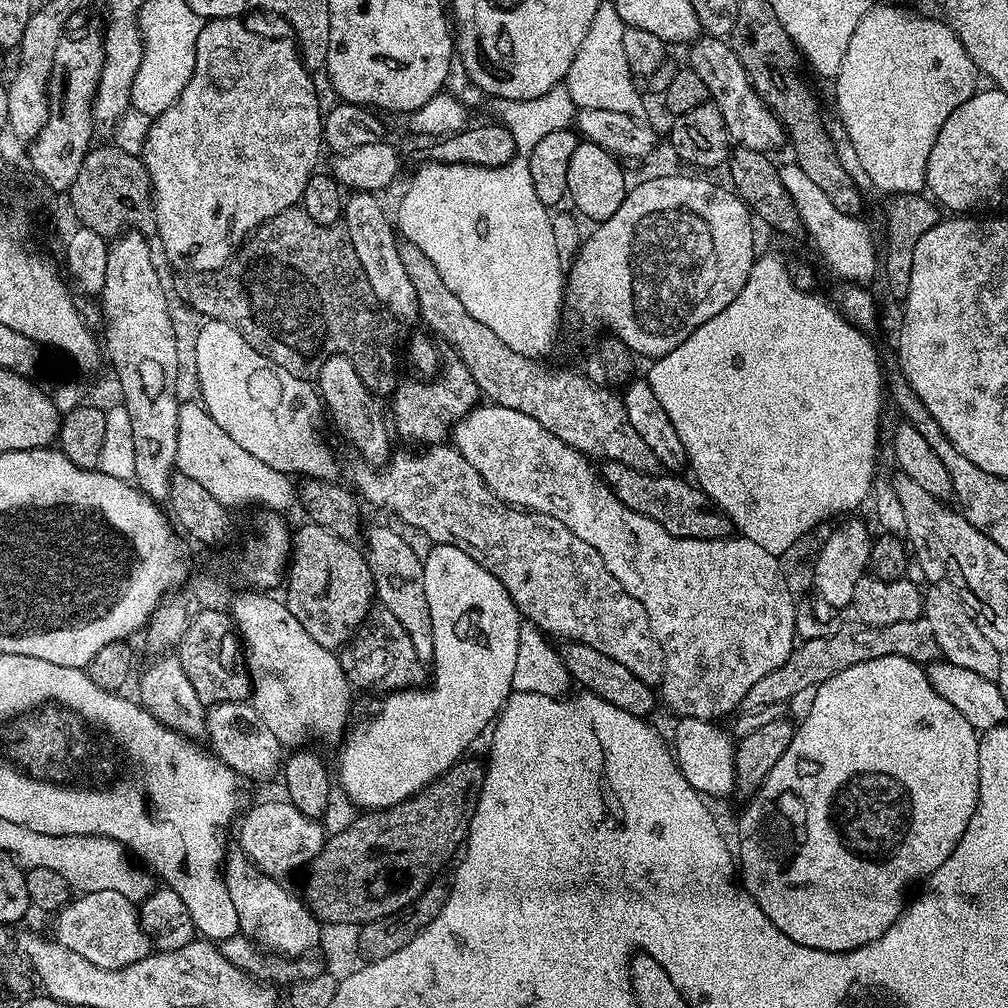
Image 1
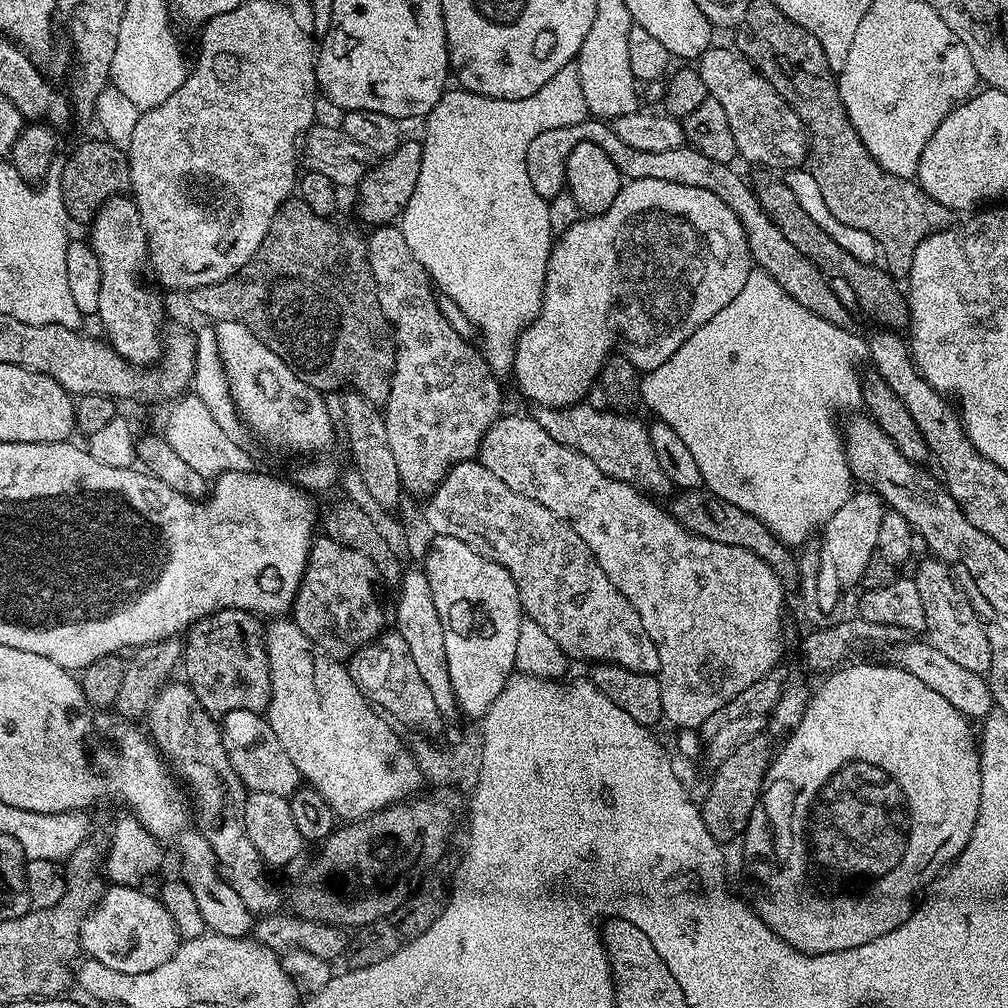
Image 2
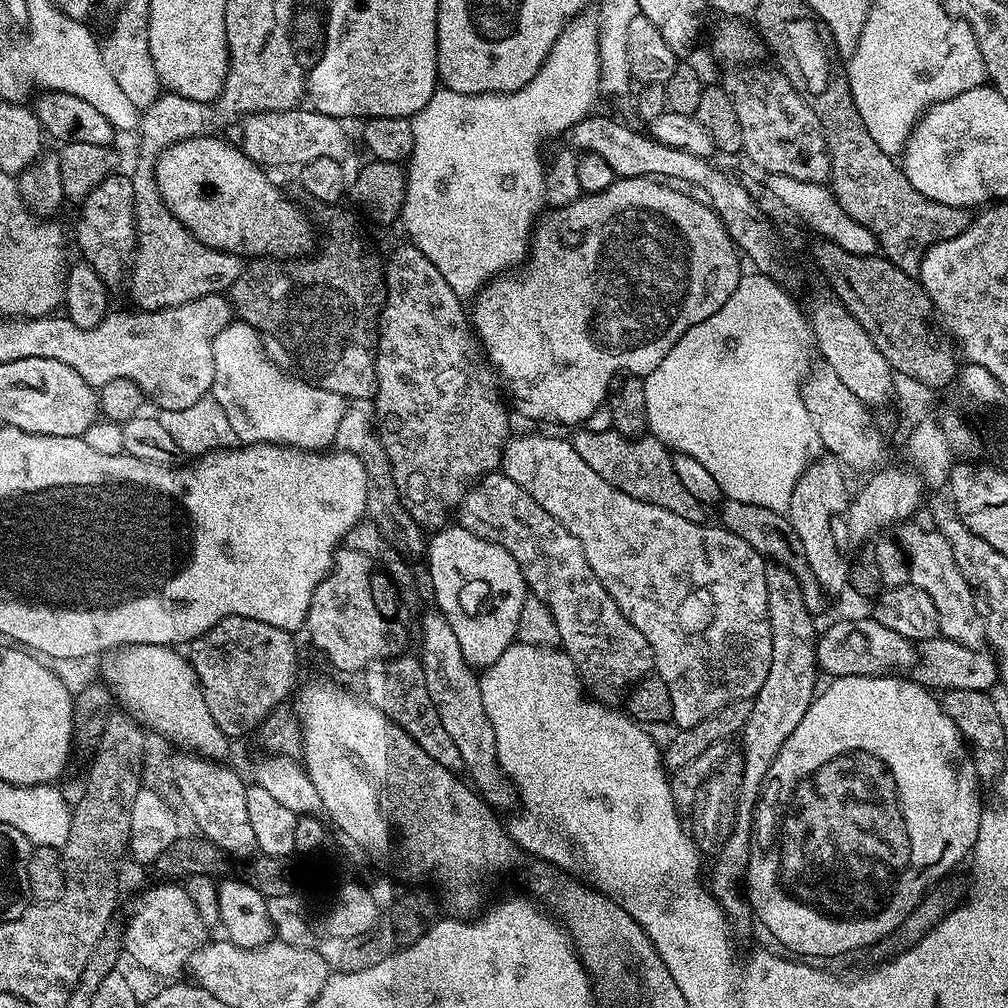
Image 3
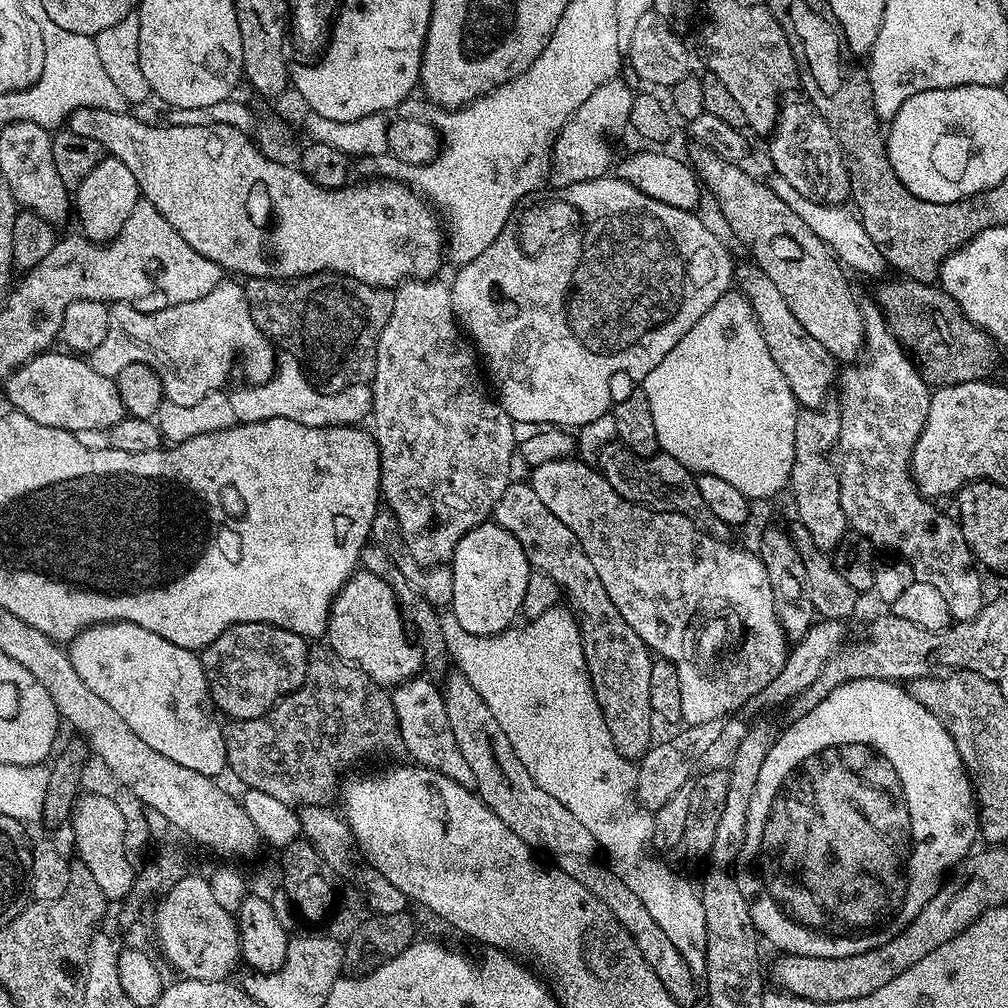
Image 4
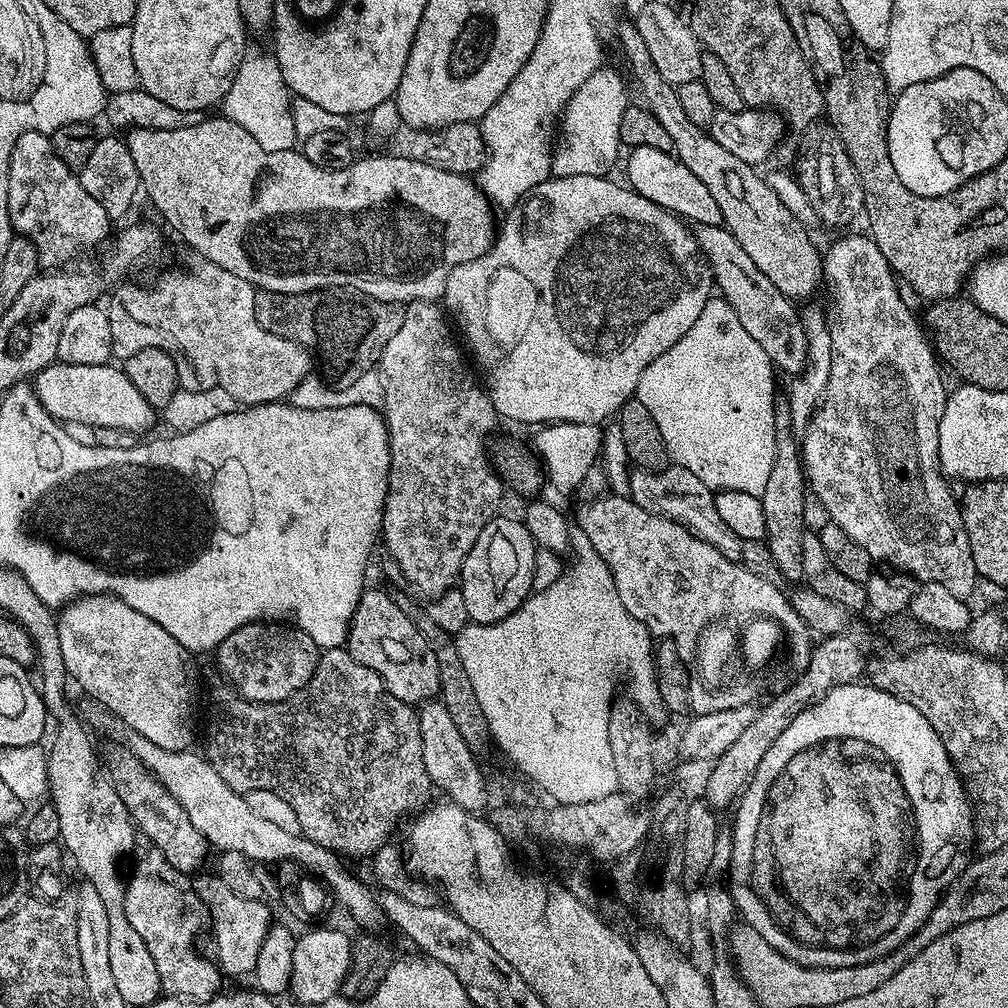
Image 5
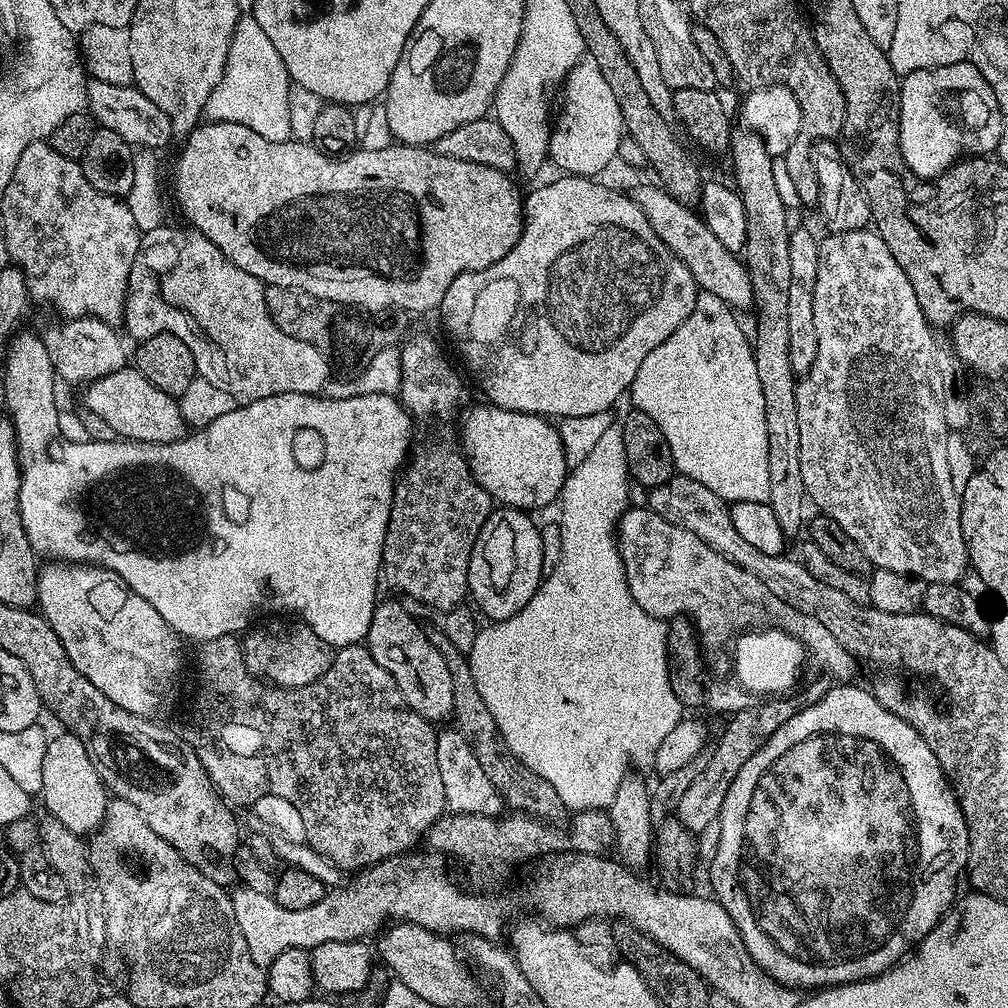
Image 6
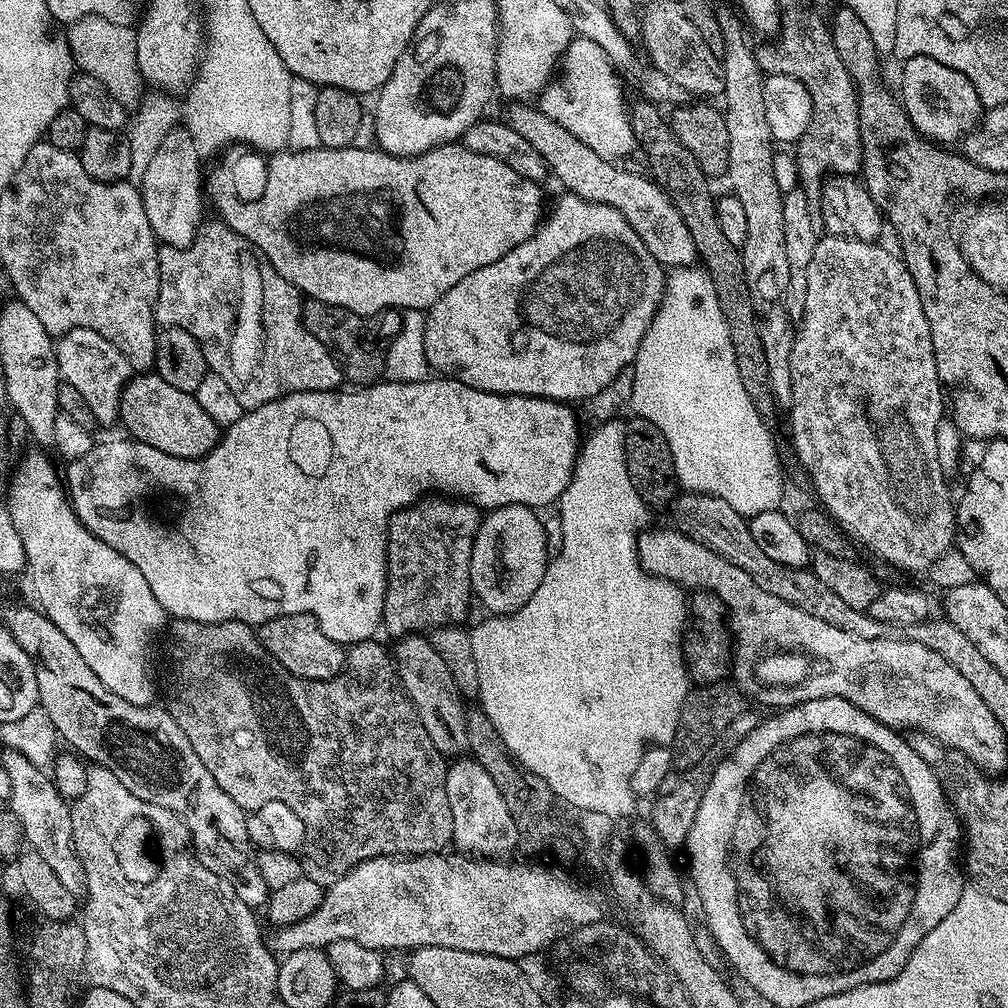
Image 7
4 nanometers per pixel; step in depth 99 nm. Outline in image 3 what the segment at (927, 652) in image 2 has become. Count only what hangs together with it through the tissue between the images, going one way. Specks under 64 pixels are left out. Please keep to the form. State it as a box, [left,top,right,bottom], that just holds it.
[816,618,918,678]

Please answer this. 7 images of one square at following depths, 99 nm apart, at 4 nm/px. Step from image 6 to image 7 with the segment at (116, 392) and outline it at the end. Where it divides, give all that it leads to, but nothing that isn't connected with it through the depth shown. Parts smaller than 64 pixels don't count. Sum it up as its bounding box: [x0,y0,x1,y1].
[120,374,222,460]

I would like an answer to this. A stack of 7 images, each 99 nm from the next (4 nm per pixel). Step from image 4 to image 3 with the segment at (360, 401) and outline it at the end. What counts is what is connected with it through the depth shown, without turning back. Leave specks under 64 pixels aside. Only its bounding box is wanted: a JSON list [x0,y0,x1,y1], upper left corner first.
[210,322,349,452]

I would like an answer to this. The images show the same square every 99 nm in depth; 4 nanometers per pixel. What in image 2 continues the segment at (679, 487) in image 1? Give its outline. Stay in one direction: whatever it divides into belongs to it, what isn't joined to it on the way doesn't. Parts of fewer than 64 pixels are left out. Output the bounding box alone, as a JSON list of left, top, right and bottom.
[672,490,800,586]

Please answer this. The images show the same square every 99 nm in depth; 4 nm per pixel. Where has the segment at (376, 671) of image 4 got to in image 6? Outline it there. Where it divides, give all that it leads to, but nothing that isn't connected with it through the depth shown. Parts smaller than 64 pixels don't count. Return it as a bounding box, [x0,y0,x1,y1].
[366,599,454,722]

